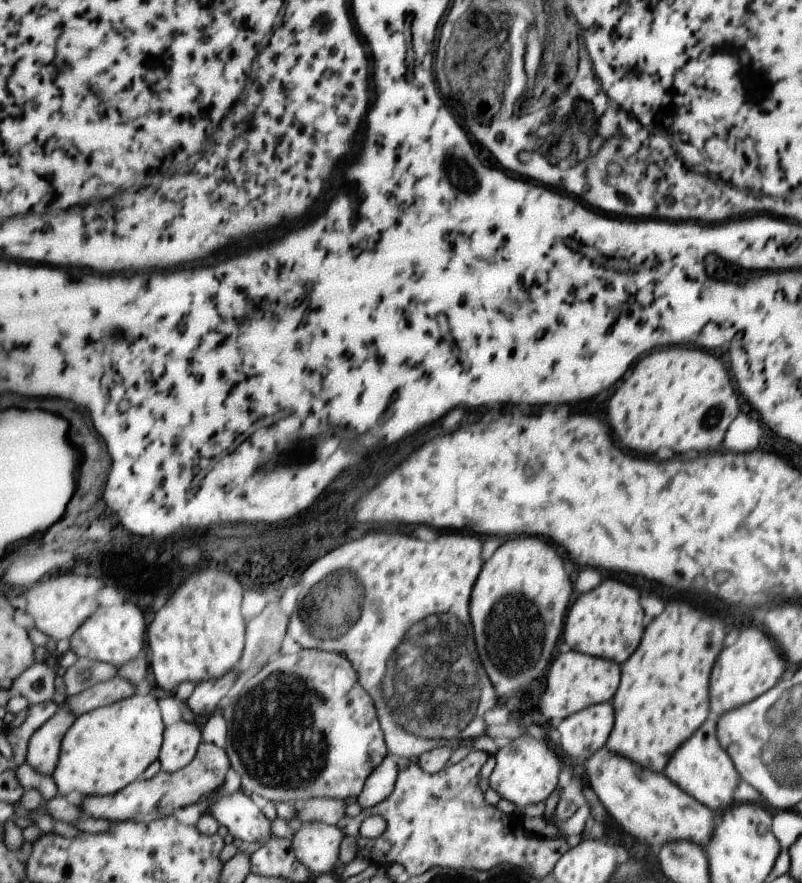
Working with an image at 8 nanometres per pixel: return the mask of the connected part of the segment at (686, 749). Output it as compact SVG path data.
M707 720L707 726L703 726L703 730L699 730L699 734L695 734L695 738L691 738L691 742L687 742L687 746L683 746L683 750L679 750L675 758L671 758L671 766L667 766L663 774L667 774L671 782L679 782L679 786L683 786L687 794L695 794L697 802L714 812L717 810L716 813L719 814L729 808L740 778L731 759L719 746L715 732L716 722Z

